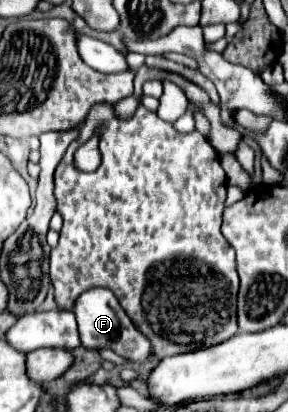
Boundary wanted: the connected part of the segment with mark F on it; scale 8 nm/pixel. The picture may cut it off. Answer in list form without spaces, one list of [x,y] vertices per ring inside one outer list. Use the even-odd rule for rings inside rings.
[[[84,290],[76,302],[72,312],[76,314],[78,320],[78,332],[80,332],[80,342],[84,348],[88,350],[102,350],[102,348],[110,348],[116,354],[128,358],[130,362],[144,362],[152,356],[150,350],[150,340],[144,338],[144,334],[132,324],[132,320],[128,318],[128,314],[122,310],[122,306],[118,304],[116,296],[110,290]]]

